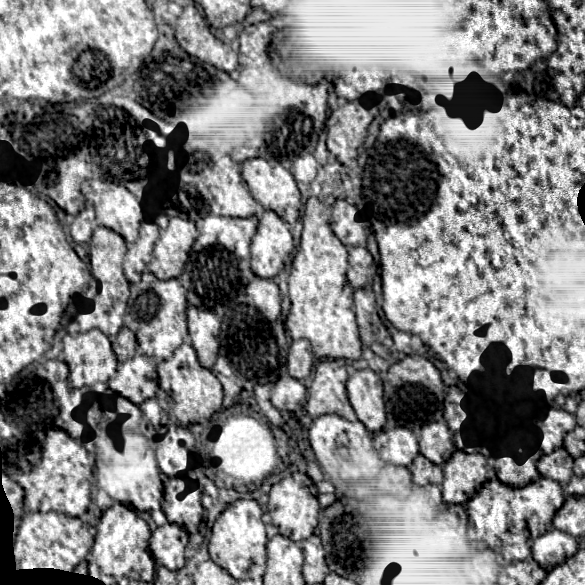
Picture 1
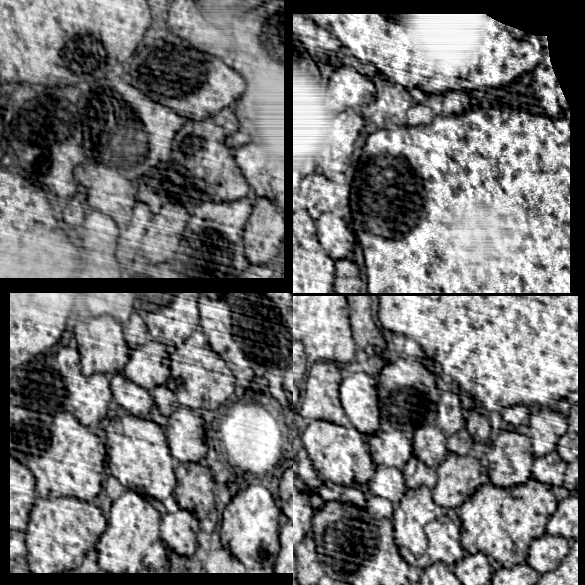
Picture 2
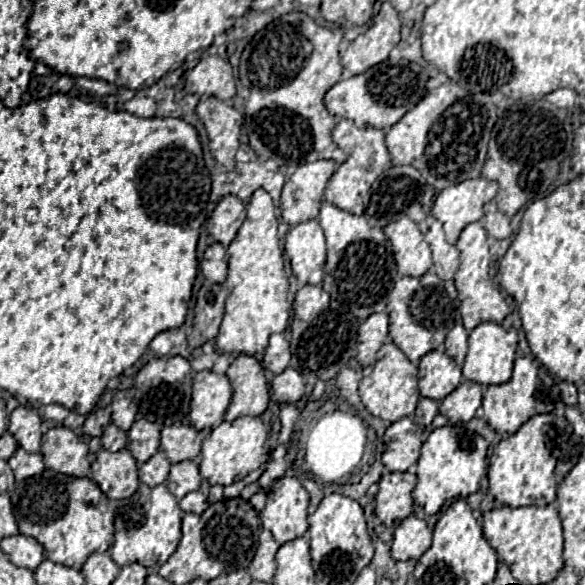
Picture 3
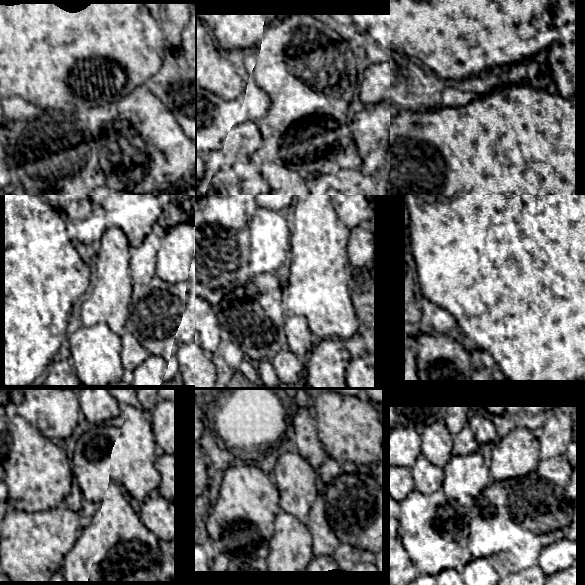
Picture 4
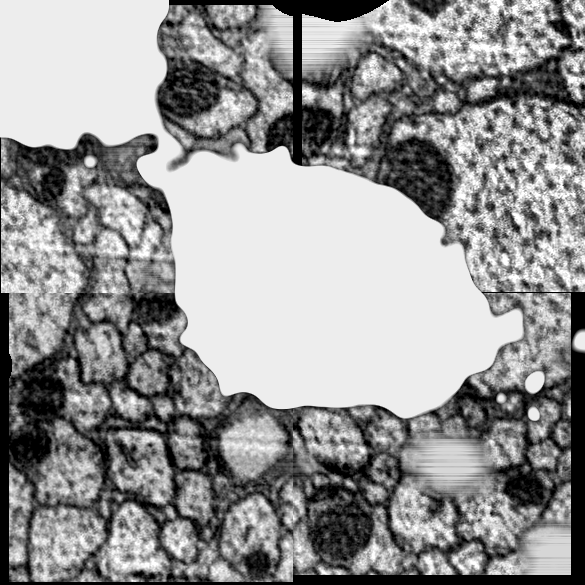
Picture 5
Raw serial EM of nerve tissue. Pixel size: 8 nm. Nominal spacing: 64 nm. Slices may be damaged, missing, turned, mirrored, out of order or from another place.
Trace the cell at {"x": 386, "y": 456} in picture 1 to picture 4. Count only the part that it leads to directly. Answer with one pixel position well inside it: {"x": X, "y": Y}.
{"x": 401, "y": 446}

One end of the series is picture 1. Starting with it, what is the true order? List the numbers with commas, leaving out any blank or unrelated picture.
1, 2, 5, 3, 4

